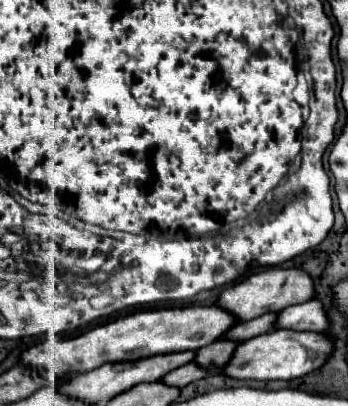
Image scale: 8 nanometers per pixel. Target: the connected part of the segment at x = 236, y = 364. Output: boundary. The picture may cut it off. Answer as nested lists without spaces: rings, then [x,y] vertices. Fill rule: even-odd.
[[[272,330],[236,346],[222,374],[236,380],[292,380],[320,368],[332,352],[332,340],[316,332]]]

